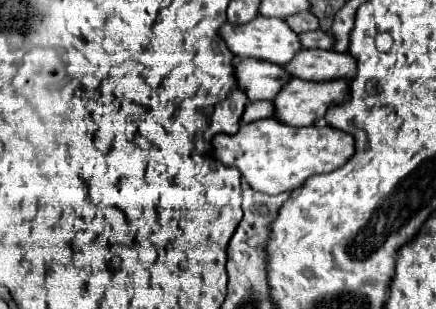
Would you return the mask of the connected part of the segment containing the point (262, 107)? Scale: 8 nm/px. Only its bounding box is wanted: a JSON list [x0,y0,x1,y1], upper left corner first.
[243,101,273,121]

